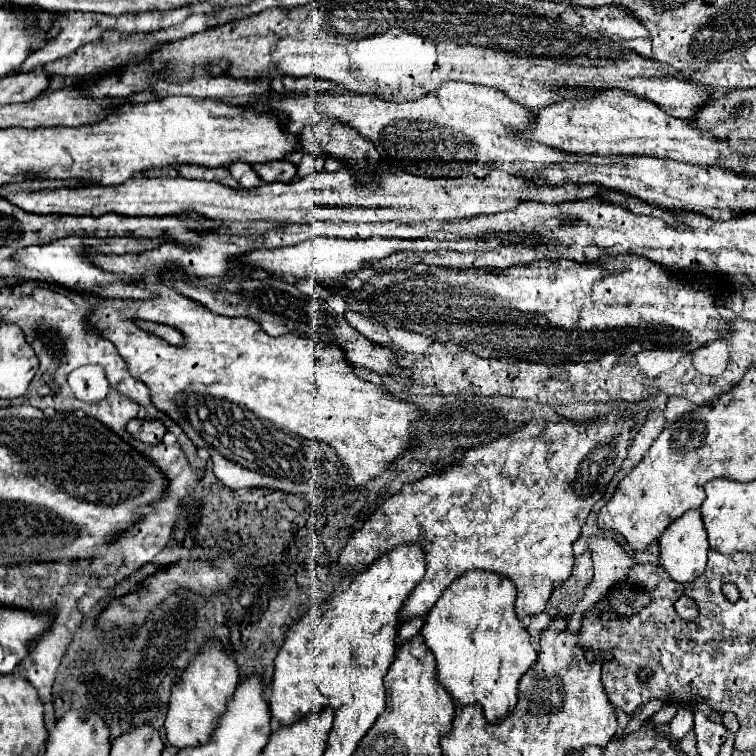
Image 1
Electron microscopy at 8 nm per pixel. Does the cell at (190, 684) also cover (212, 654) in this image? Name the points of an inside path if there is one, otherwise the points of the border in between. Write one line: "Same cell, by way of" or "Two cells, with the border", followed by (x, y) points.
Same cell, by way of (206, 675)

